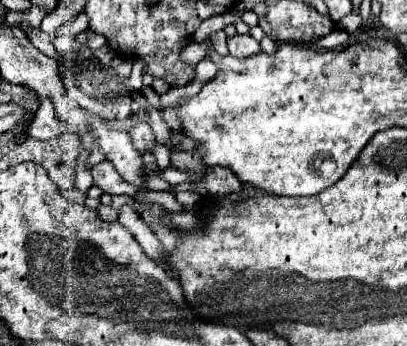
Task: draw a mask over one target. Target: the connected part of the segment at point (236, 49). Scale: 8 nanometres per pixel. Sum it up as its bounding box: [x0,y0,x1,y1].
[227,33,261,59]

